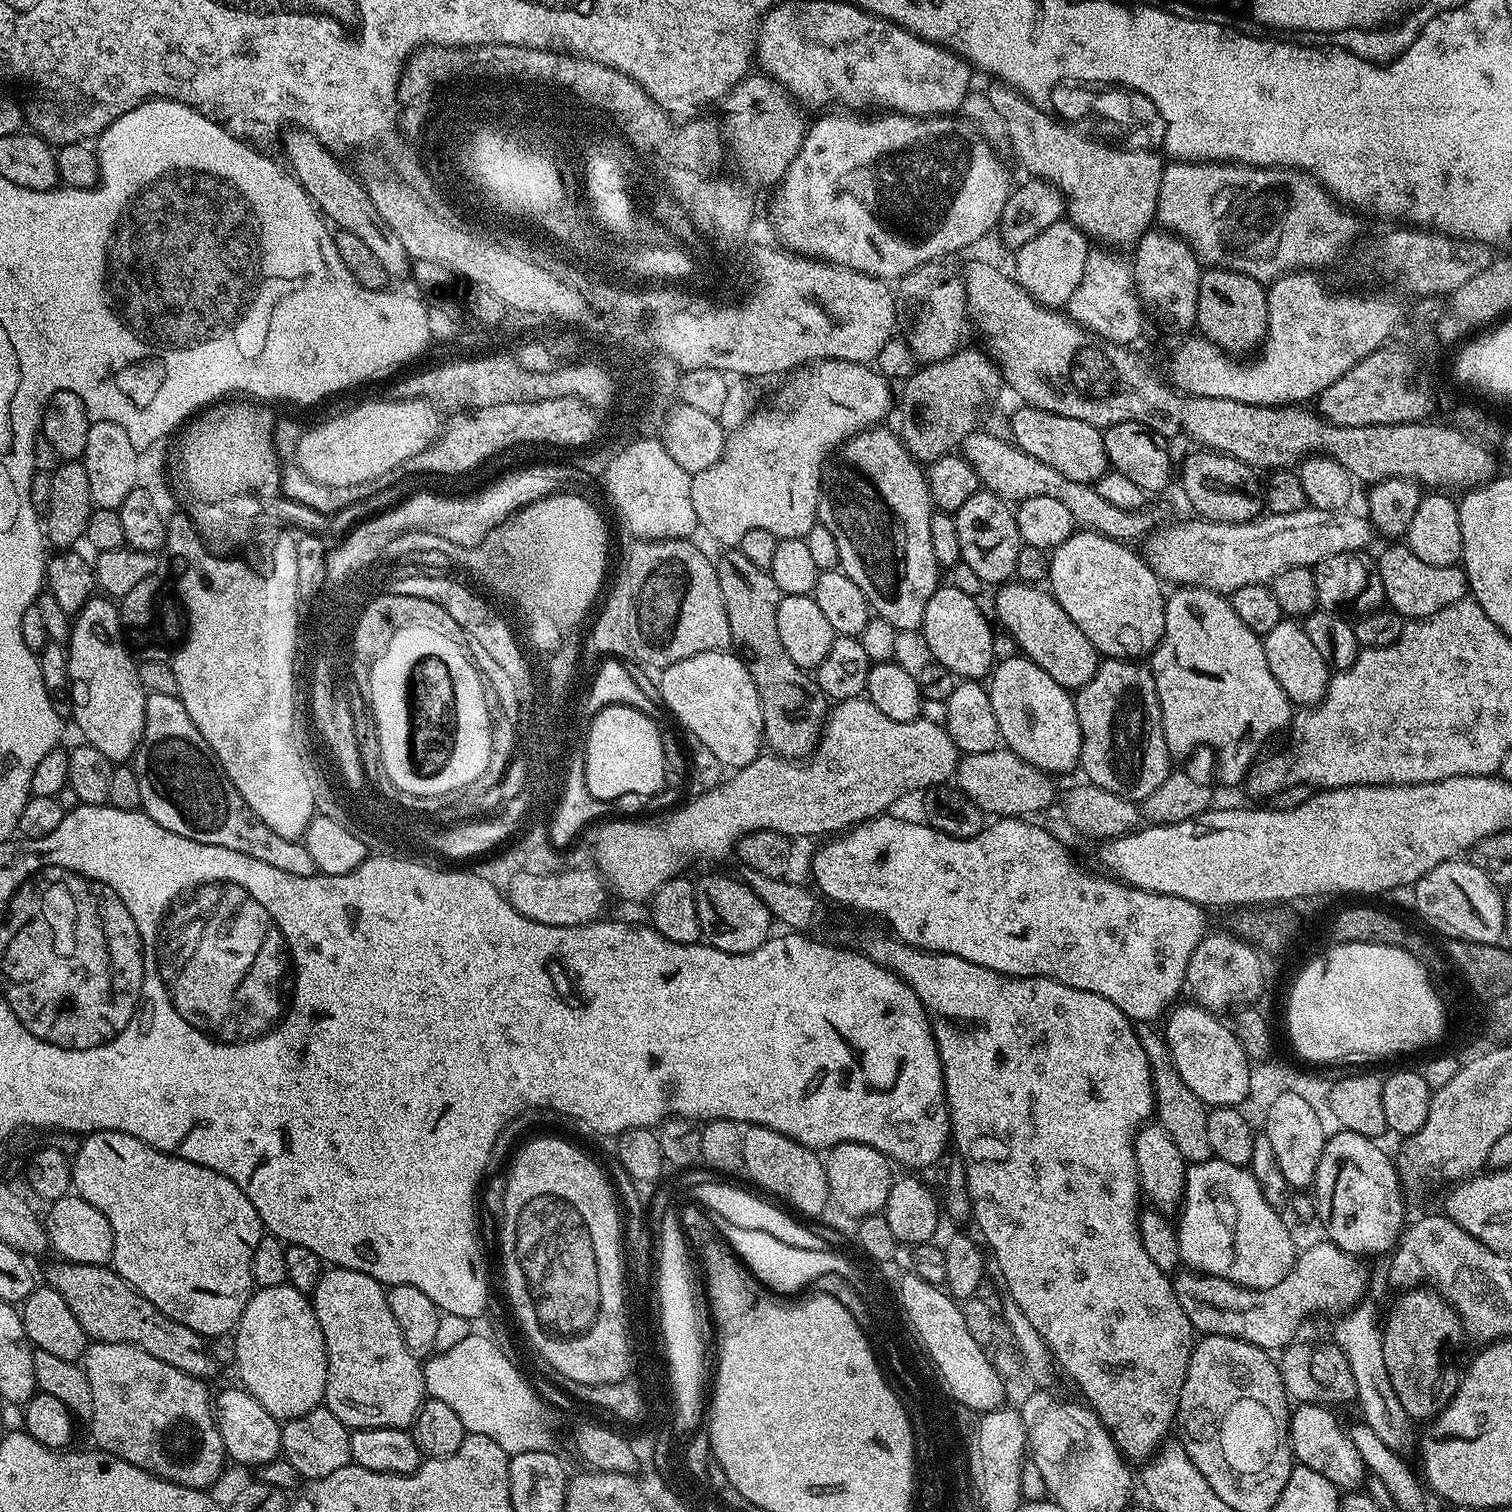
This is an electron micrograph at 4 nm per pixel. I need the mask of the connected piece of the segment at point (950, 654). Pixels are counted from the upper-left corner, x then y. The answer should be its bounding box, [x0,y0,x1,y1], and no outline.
[922,586,994,681]

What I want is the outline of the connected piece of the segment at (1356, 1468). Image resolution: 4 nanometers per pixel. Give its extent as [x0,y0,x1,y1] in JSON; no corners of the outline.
[1287,1402,1366,1490]

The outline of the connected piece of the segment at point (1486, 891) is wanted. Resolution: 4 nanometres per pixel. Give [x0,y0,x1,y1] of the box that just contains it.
[1414,858,1505,943]

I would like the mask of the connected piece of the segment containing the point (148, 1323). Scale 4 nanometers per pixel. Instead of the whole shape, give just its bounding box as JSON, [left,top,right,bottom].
[47,1263,218,1381]

